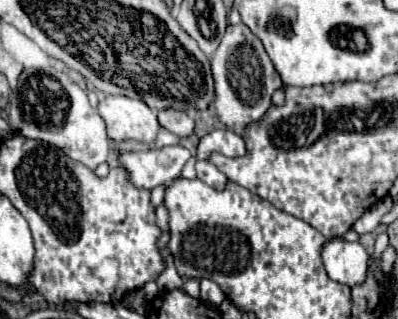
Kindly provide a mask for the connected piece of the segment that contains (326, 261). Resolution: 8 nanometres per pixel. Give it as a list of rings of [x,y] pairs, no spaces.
[[[333,239],[323,247],[321,257],[327,275],[337,283],[343,283],[353,289],[355,285],[363,285],[363,281],[367,279],[371,257],[361,243]]]

